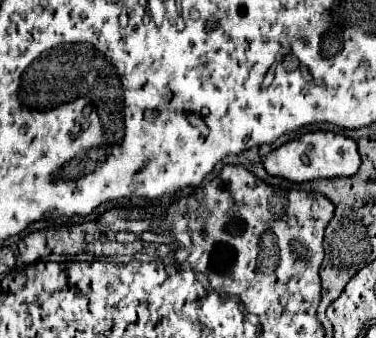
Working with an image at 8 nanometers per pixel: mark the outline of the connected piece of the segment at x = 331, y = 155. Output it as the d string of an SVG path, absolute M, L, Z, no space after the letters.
M310 132L300 136L298 140L290 140L280 148L272 150L264 158L264 168L272 176L282 176L292 182L306 182L316 178L334 178L334 176L352 176L360 168L360 154L356 142L342 134L326 132Z

